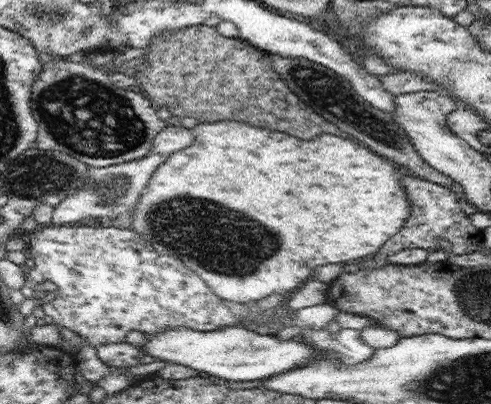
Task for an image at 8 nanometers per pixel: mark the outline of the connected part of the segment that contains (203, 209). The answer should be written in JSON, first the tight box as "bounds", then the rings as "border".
{"bounds":[132,120,411,302],"border":[[[223,120],[215,123],[198,123],[194,128],[194,137],[190,145],[186,148],[174,151],[171,155],[169,155],[158,168],[156,168],[156,172],[152,174],[152,178],[149,180],[149,184],[147,186],[146,191],[142,194],[139,199],[139,203],[135,208],[132,219],[134,222],[134,226],[132,226],[132,230],[136,230],[144,240],[148,240],[148,242],[152,242],[154,244],[154,248],[156,248],[156,252],[164,252],[164,254],[168,254],[168,256],[172,256],[172,254],[178,254],[186,264],[188,264],[188,268],[192,269],[192,271],[196,272],[199,282],[206,282],[208,286],[212,289],[214,294],[217,294],[222,300],[227,302],[250,302],[250,300],[260,300],[261,298],[266,298],[270,296],[270,294],[284,294],[288,292],[288,290],[295,290],[297,287],[300,287],[306,279],[312,278],[314,274],[314,270],[316,267],[322,266],[322,264],[334,264],[336,263],[345,263],[350,264],[351,262],[361,261],[364,257],[368,255],[376,255],[378,250],[383,246],[383,244],[390,238],[392,238],[397,232],[400,232],[400,229],[404,227],[406,220],[409,218],[409,214],[411,212],[411,204],[409,204],[408,196],[406,195],[403,183],[398,176],[398,172],[402,172],[402,176],[404,176],[404,170],[400,168],[396,168],[392,162],[386,162],[382,156],[376,156],[368,146],[360,146],[358,142],[352,142],[352,140],[346,140],[346,138],[340,138],[340,136],[332,136],[332,134],[322,134],[320,138],[314,138],[314,140],[300,140],[300,138],[296,138],[296,136],[290,136],[290,134],[286,134],[286,132],[274,132],[274,130],[268,130],[268,128],[258,128],[250,123],[246,123],[244,121],[236,121],[236,120]]]}

